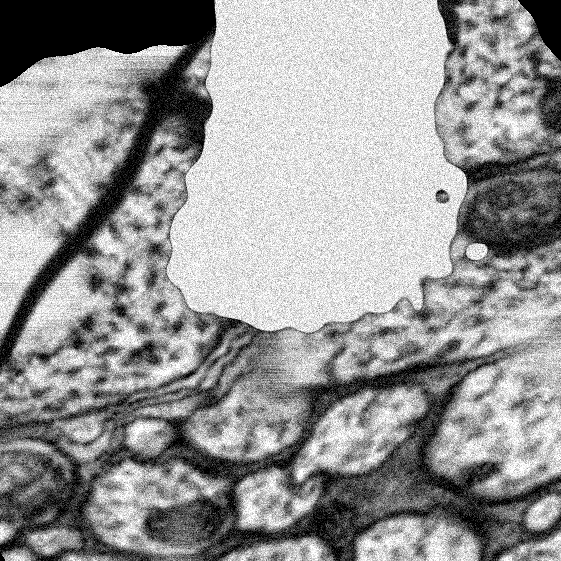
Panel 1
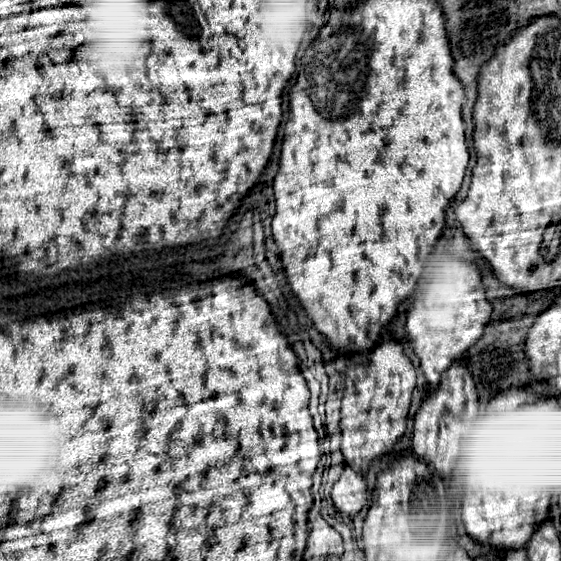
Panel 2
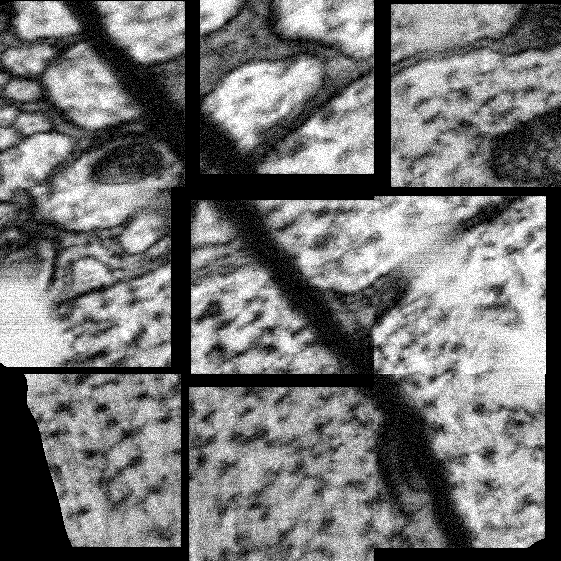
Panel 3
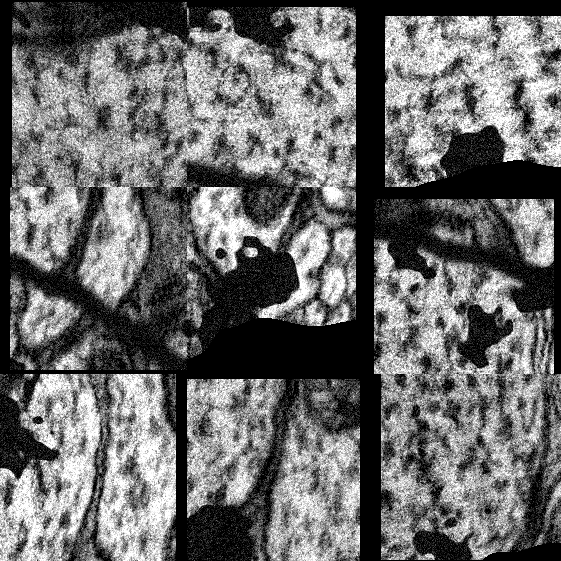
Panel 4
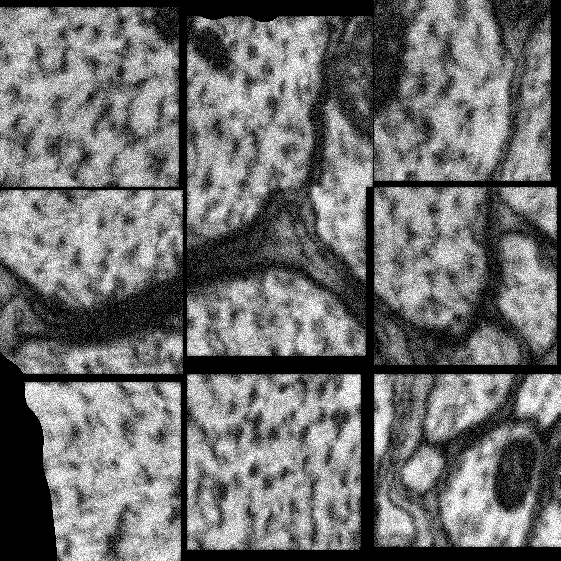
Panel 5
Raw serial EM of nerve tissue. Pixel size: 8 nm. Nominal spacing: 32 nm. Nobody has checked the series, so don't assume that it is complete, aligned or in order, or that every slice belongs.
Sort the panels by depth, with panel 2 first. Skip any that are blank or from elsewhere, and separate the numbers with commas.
2, 5, 3, 4, 1

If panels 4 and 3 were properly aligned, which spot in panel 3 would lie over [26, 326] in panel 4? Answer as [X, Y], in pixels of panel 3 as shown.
[219, 234]

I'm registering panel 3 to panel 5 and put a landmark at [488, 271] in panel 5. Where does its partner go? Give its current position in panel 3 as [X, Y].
[282, 136]

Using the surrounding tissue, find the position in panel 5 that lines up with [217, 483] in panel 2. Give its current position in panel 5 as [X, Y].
[291, 480]

